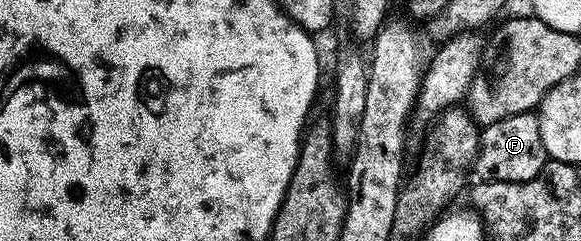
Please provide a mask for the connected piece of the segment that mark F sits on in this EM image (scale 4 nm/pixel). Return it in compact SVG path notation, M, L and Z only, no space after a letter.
M528 113L525 115L514 115L505 117L501 121L493 121L493 125L482 128L479 132L479 152L475 158L473 175L476 180L484 183L493 181L505 181L506 183L524 183L540 178L544 174L549 160L545 141L541 139L541 125L539 124L538 114Z

